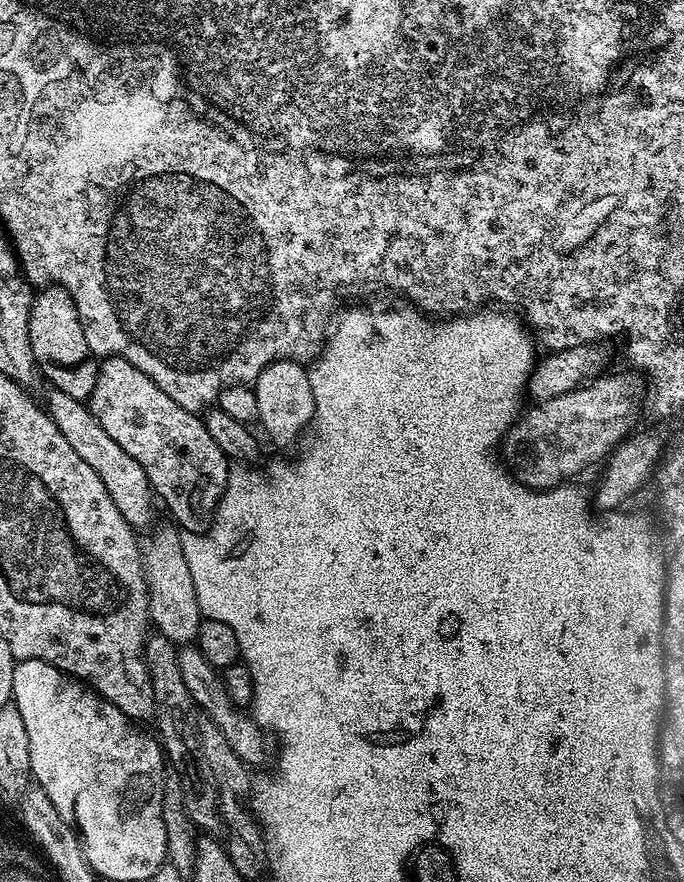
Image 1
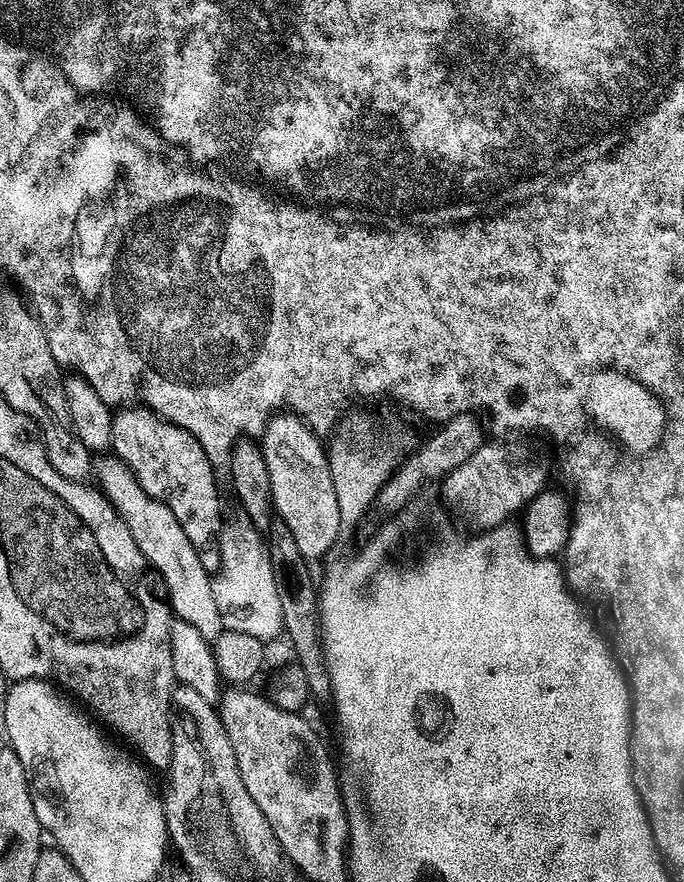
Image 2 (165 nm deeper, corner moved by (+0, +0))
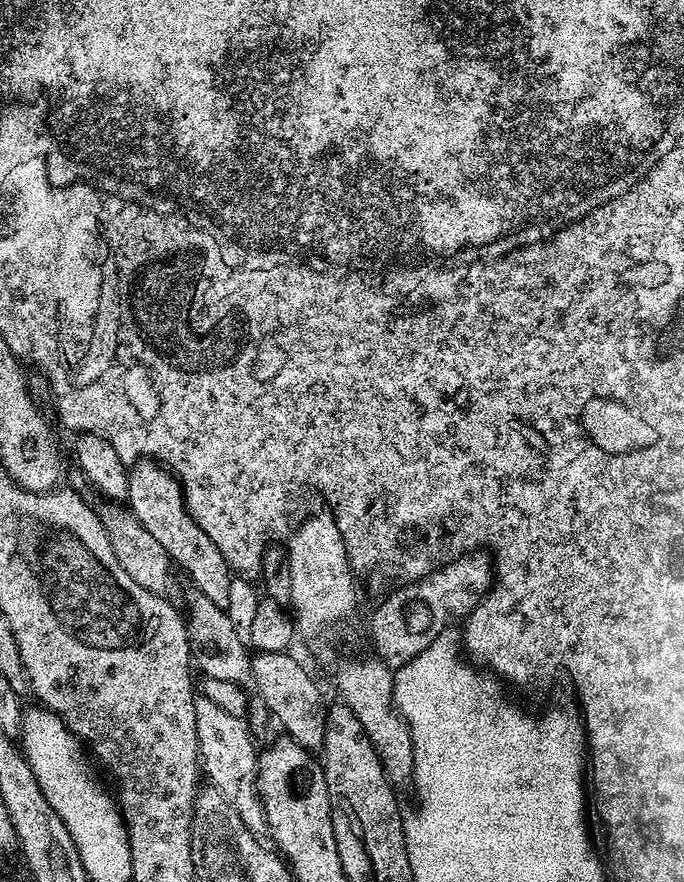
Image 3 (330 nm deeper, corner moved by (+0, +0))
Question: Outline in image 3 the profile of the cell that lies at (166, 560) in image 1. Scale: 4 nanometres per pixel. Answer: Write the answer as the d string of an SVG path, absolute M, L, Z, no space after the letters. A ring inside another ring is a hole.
M203 694L196 697L196 733L200 747L200 763L207 783L230 802L230 806L242 818L242 822L254 834L265 831L264 803L260 801L258 777L260 762L258 747L252 741L253 735L250 728L241 717L226 714L222 706L214 706Z

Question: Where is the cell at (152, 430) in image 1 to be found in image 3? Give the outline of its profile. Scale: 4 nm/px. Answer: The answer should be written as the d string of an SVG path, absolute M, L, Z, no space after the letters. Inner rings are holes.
M147 458L131 465L126 504L132 509L138 522L146 528L147 533L153 538L158 538L158 542L162 542L173 565L181 573L188 572L189 578L192 579L191 587L206 594L206 598L210 598L210 602L214 602L218 607L227 609L233 573L222 558L218 546L214 546L214 542L206 538L206 534L196 524L194 516L188 512L184 489L167 467Z

